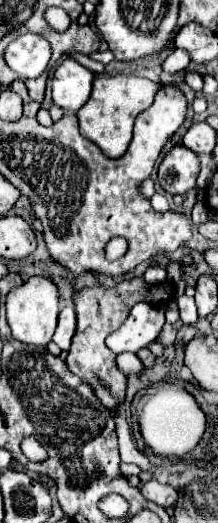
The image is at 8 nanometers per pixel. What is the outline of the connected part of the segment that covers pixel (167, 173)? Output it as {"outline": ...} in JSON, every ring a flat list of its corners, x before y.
{"outline":[[176,145,160,163,158,181,170,195,186,195,196,187,200,159,184,145]]}

